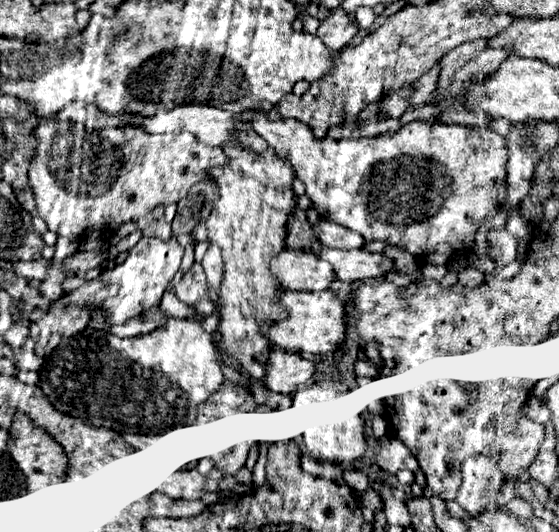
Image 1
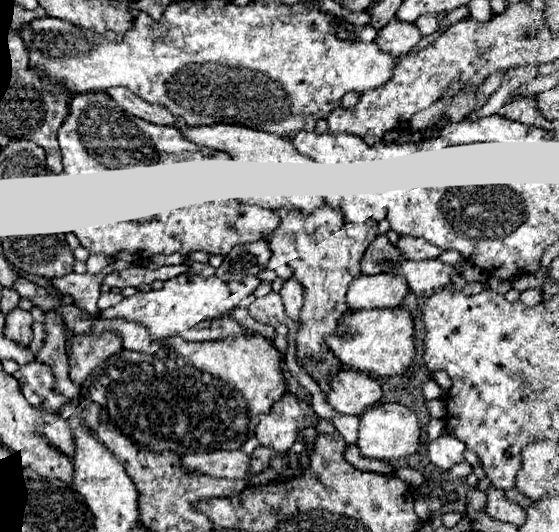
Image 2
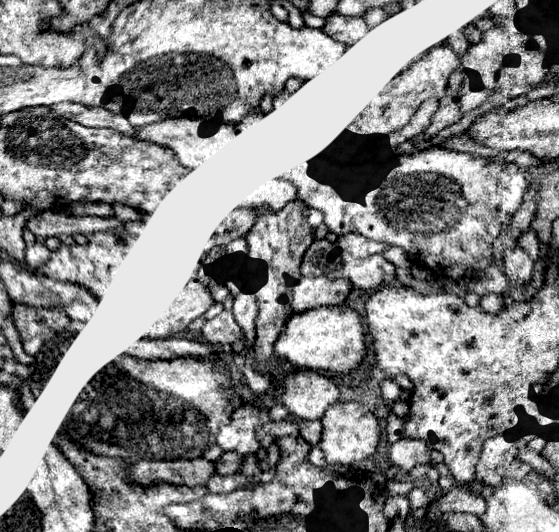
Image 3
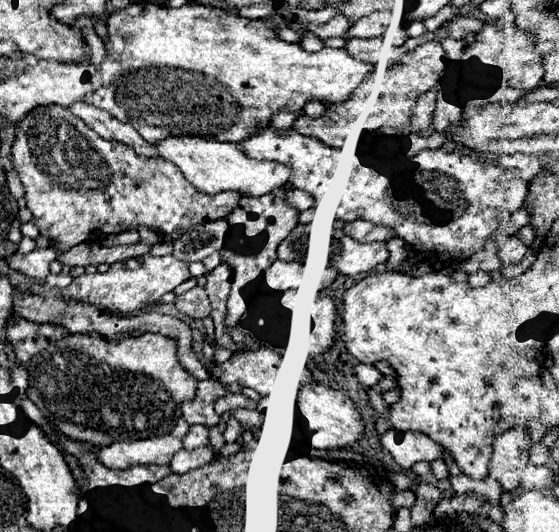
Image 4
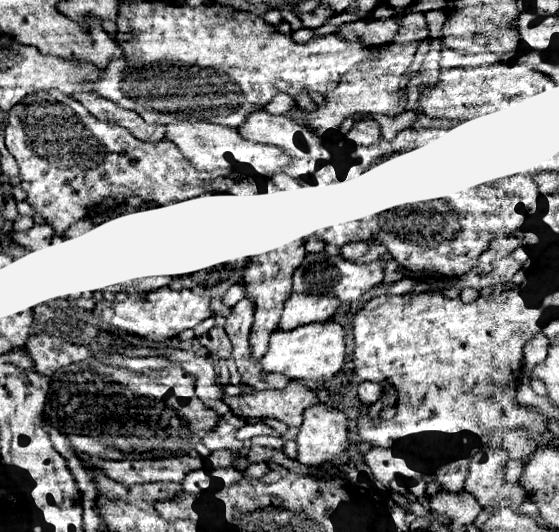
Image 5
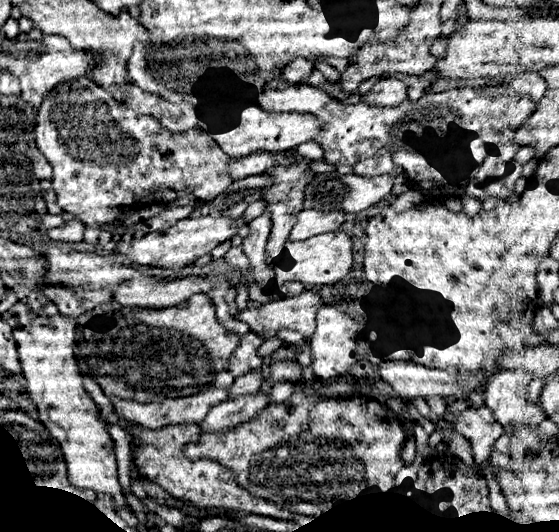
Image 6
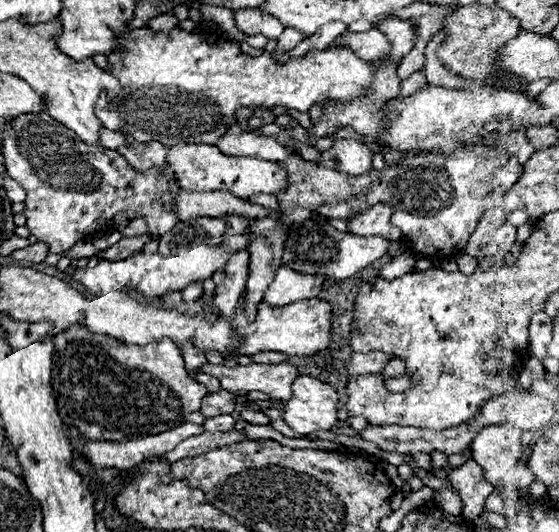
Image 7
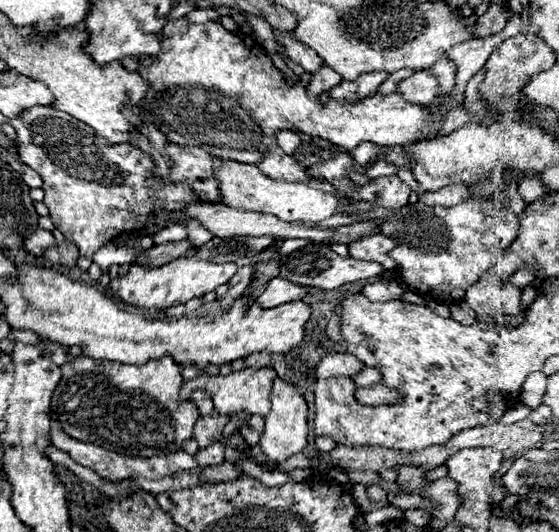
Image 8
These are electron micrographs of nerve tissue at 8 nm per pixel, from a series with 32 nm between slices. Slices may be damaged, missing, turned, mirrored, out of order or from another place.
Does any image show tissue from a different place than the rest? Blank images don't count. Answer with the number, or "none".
none

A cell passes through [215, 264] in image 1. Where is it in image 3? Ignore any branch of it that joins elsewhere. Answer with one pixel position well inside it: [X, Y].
[245, 310]

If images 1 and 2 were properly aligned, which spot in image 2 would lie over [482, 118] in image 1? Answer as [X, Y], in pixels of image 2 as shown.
[558, 124]

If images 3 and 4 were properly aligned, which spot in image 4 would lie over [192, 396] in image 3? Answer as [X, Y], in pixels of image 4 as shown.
[160, 371]

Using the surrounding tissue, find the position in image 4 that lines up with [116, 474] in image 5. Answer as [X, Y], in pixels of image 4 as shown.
[107, 461]

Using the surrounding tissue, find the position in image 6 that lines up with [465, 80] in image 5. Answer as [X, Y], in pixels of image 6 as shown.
[497, 35]

